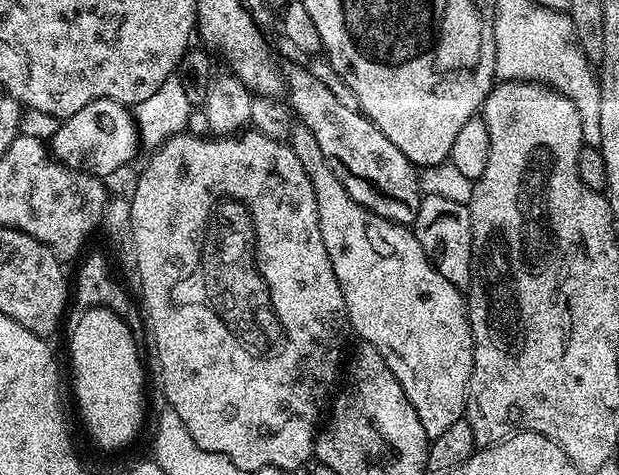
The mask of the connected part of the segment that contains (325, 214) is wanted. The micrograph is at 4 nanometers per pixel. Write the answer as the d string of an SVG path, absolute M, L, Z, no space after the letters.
M301 122L291 123L286 141L314 184L322 244L326 244L326 256L330 256L342 288L349 327L355 337L357 334L367 345L382 351L390 372L398 376L398 384L406 392L406 400L414 404L429 440L442 436L450 424L466 414L472 329L465 295L433 268L409 227L362 208L342 188L310 128Z

